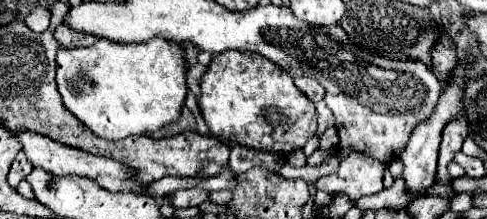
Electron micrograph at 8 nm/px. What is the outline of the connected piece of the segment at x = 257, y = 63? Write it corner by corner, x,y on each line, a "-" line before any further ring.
255,52
215,54
201,78
199,108
209,132
215,138
229,138
235,144
255,150
289,154
303,148
317,132
317,112
293,84
293,78
275,62

